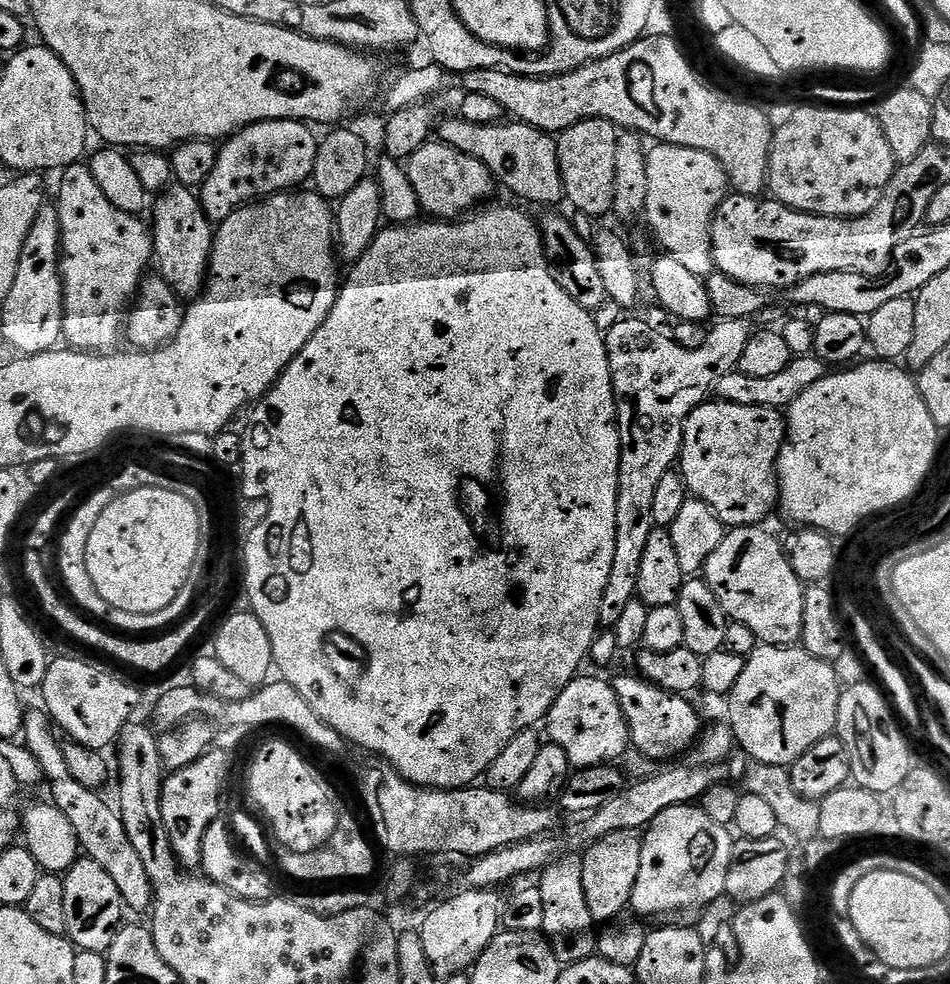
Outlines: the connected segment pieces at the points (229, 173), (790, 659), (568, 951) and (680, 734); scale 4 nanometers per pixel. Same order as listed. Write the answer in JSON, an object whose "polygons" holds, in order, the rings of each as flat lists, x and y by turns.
{"polygons":[[[263,120,242,128,219,145,216,165,198,189,200,205,213,222,230,218,237,208,278,192,295,189,314,170,318,136,299,120]],[[760,644,756,649,752,651,751,656,747,657,744,661,744,669,742,674,738,678,738,682,732,687,730,695,727,697,726,703,728,703,728,716,730,721,730,727,735,743,744,747,744,752,755,763,769,764,770,766,782,766,788,768,791,765,796,764,803,758,809,750,811,750,815,744,822,742,826,737,833,735,836,732,836,715,838,714,838,702,840,701,840,693,842,691,842,683,836,677,836,672,831,663,825,660,819,660,810,655,809,652,805,652,803,647,793,646,790,648,775,648,769,644]],[[561,855,539,873,538,879,546,917,543,935,552,945,554,954,564,966,589,960,596,952,598,928,590,914,590,906,586,906,586,890,582,890,581,857]],[[633,674,633,676,620,676,617,680,614,680,614,687,616,689,616,697,618,698,618,702,622,706,622,714,626,718,626,722,628,723,628,739,630,741,631,747,633,749,637,748,638,751,641,752,642,755,645,756,648,760,668,760,664,762,672,762,675,756,680,756,683,752,693,751,694,745,701,739,702,736,702,727,700,728,700,716,696,713,696,708,691,704,691,699,685,698,680,694,671,694,669,692,665,692,663,689,657,688,656,685,648,683,647,680,641,678,639,675]]]}

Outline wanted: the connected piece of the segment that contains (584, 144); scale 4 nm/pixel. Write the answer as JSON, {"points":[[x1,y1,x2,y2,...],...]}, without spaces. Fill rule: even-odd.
{"points":[[583,120,559,133,556,144,564,195,567,203,572,203,576,212,585,212,593,218,612,212,614,150,617,139,618,129,608,120]]}

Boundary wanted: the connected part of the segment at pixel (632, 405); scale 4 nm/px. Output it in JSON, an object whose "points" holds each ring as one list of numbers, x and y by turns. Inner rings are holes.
{"points":[[620,320,616,325,613,326,612,329,607,329,604,345,606,346,606,350,608,351,608,361,610,362,610,374,612,375,612,385,614,386,614,394,616,395,616,423,620,426,620,485,618,486,618,518,616,519,616,541,614,542,614,566,610,566,610,578,606,582,606,590,602,594,602,606,600,607,600,622,601,625,604,626,614,626,620,618,622,618,622,614,626,611,626,606,629,605,631,600,637,599,636,591,638,590,638,573,642,570,642,553,646,550,646,542,650,538,650,534,652,533,654,527,654,493,658,491,658,486,662,483,662,478,666,478,666,474,670,471,673,471,674,465,680,459,680,451,682,450,682,442,684,441,684,424,688,421,688,415,692,413,695,408,698,407,699,404,705,403,709,399,710,394,715,393,716,384,722,379,726,378,726,374,730,374,731,372,737,371,740,367,740,359,742,358,742,350,746,350,746,346,748,345,748,340,754,334,754,328,751,328,751,323,748,320,720,320,717,323,717,328,714,327,709,331,708,337,706,338,706,343,700,346,698,350,686,350,686,346,678,346,678,342,672,339,671,335,667,331,659,332,656,328,651,328,648,324,643,324,640,320]]}

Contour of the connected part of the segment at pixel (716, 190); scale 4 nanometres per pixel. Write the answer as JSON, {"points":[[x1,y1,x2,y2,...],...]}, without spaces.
{"points":[[656,142,647,149,646,155,648,157,646,162,648,197,643,215,648,216,648,222,656,234,657,242,664,247,661,249,667,255,678,258,678,262,686,262,687,268,693,274,705,278,711,276,716,268,716,260,712,257,712,220,716,216,718,206,730,192,724,167,710,154,686,146]]}

